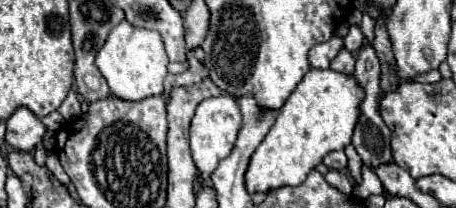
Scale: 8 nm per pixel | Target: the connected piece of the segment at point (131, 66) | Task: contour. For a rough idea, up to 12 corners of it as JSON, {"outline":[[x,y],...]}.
{"outline":[[128,21],[110,31],[96,65],[110,93],[162,95],[160,35]]}

